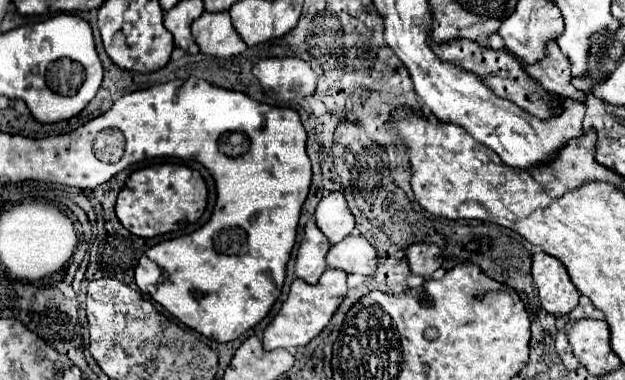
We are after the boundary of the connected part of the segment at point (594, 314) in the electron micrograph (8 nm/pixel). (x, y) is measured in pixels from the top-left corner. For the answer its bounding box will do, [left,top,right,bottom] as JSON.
[569,296,603,318]

